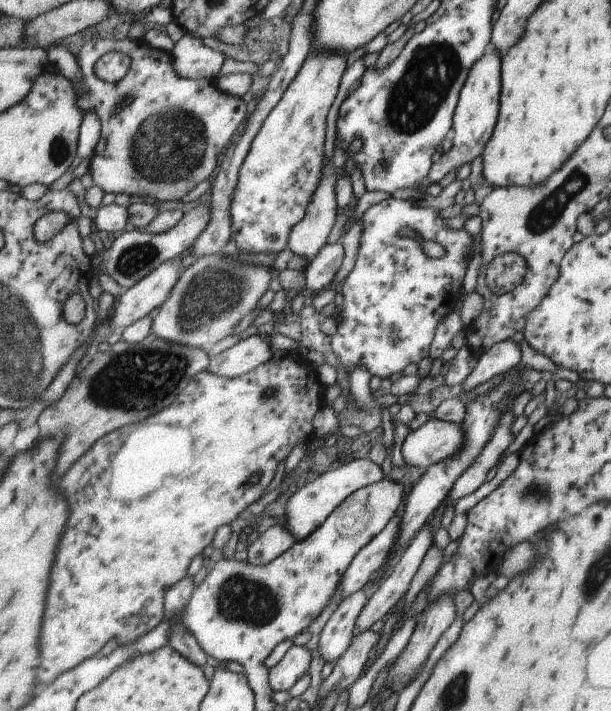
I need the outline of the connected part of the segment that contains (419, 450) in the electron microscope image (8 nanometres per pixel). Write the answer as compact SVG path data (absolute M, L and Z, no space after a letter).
M433 419L408 434L402 452L410 469L425 472L431 466L454 459L466 440L461 424Z

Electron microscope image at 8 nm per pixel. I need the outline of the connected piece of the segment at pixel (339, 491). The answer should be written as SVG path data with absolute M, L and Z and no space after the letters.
M356 459L336 470L322 474L318 479L298 490L287 506L286 525L299 541L306 540L317 531L354 492L366 488L371 484L380 482L386 478L382 465L376 464L371 459Z

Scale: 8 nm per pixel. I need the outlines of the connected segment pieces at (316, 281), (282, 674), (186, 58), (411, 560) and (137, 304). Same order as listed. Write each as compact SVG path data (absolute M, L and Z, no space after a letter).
M339 240L327 244L307 269L310 293L322 292L340 272L346 260L346 246Z
M293 645L286 648L284 660L271 669L271 683L275 690L292 690L298 680L310 672L314 654L305 645Z
M188 33L172 52L178 72L194 80L218 79L228 55L208 46L194 33Z
M428 522L428 526L424 527L414 540L412 544L404 550L400 559L395 563L395 566L392 568L392 572L388 574L388 580L385 580L382 583L382 586L376 591L376 594L373 594L373 597L370 599L370 602L366 605L366 608L362 611L360 618L358 618L358 626L356 626L355 635L360 636L368 631L372 631L372 626L378 622L378 620L385 620L390 613L395 610L396 604L404 598L404 595L410 586L412 586L412 580L416 578L416 574L420 572L422 564L424 564L424 558L426 554L430 552L430 548L435 544L434 543L434 528L431 526L431 523Z
M184 256L165 262L159 269L143 278L137 285L122 292L110 322L112 327L128 328L131 324L162 308L180 282Z

